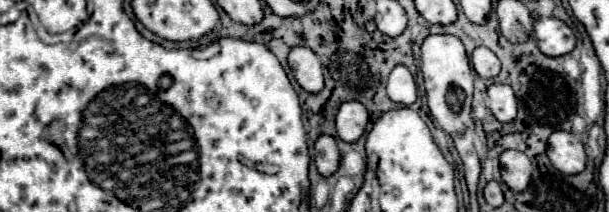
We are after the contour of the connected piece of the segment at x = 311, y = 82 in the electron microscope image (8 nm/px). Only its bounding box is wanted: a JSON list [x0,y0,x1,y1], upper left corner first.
[289,47,323,93]

